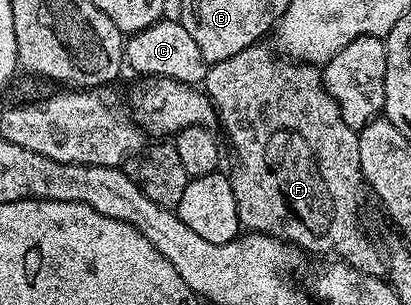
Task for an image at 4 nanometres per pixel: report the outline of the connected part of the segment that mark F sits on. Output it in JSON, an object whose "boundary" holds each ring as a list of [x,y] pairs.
{"boundary":[[[256,44],[245,48],[245,52],[237,52],[229,60],[213,62],[207,68],[207,80],[205,93],[215,106],[218,125],[223,125],[231,146],[235,149],[235,174],[230,175],[233,196],[237,200],[237,212],[239,213],[239,225],[248,231],[258,234],[272,234],[284,241],[293,244],[304,244],[303,242],[327,242],[331,250],[336,250],[338,257],[346,262],[348,266],[357,268],[366,274],[372,274],[375,278],[383,278],[386,275],[387,258],[379,251],[379,246],[363,231],[359,223],[359,186],[364,185],[363,173],[361,172],[361,156],[359,155],[359,135],[356,130],[349,128],[345,120],[341,118],[341,108],[329,96],[329,92],[323,86],[323,75],[320,67],[312,66],[310,62],[297,62],[280,56],[270,45]]]}

